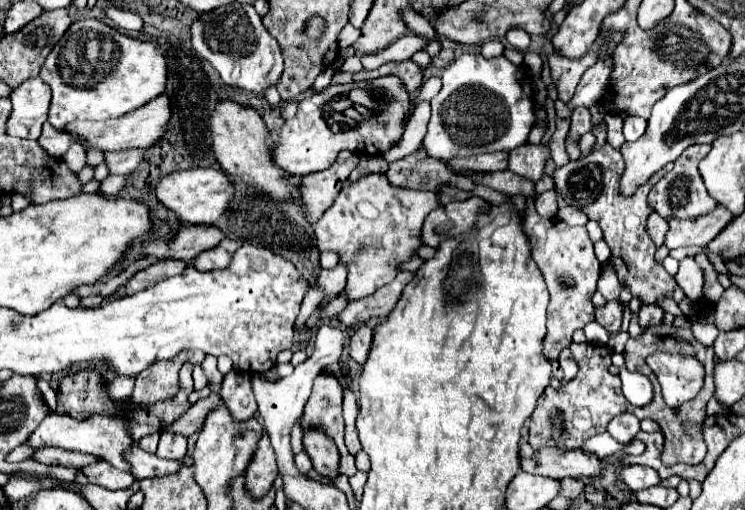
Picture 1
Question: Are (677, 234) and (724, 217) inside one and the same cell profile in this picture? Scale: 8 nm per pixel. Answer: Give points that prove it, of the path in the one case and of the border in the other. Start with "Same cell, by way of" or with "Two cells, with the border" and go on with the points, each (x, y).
Same cell, by way of (702, 225)

